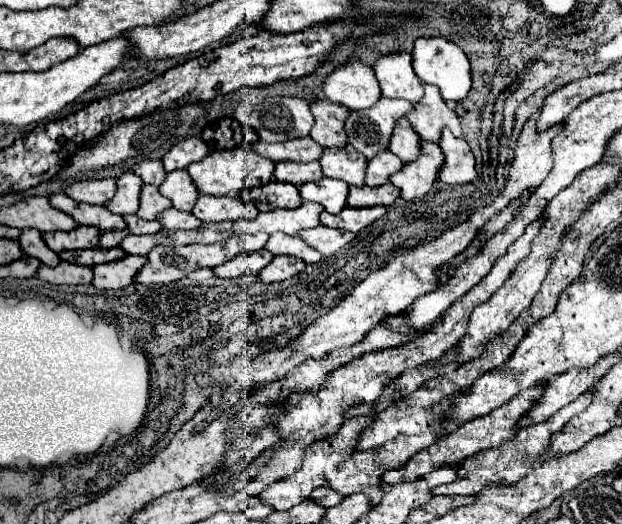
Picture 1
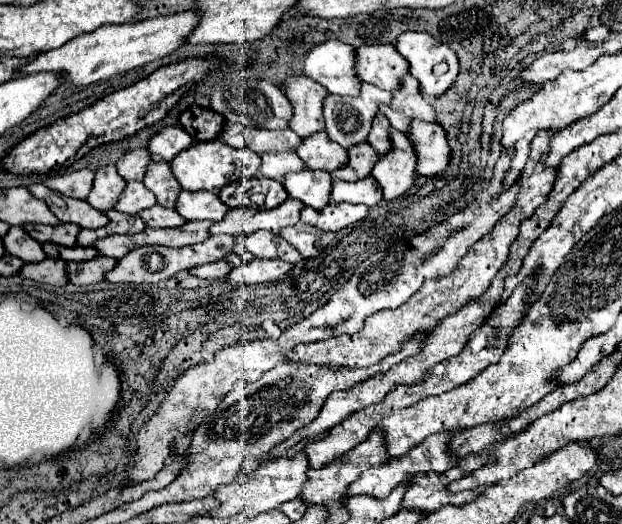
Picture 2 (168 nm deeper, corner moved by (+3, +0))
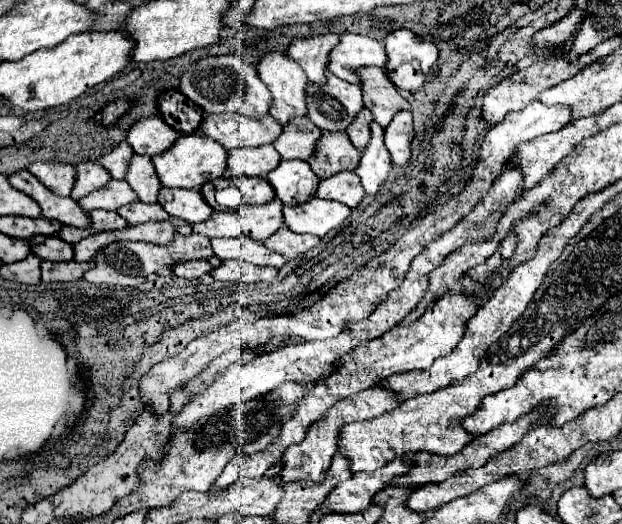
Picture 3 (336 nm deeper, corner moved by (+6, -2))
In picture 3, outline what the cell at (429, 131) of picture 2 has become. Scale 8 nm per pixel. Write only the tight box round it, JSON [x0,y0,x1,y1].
[385,112,415,166]

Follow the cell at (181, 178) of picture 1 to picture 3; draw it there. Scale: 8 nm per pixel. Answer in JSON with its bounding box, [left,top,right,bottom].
[125,154,161,204]

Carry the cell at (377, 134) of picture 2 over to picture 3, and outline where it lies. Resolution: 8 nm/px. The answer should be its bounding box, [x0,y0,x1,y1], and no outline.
[347,108,373,150]

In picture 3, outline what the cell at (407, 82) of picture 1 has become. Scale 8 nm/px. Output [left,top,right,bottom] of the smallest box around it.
[329,34,387,84]

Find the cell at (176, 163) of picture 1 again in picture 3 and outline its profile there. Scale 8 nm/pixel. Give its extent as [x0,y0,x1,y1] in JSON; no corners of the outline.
[127,116,179,156]

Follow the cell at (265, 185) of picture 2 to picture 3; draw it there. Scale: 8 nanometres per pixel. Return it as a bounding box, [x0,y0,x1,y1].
[229,176,275,204]

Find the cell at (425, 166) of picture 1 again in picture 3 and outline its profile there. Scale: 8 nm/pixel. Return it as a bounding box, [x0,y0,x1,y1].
[355,122,393,194]

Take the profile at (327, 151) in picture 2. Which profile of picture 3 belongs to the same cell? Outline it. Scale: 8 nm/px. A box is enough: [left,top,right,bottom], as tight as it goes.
[273,118,321,160]

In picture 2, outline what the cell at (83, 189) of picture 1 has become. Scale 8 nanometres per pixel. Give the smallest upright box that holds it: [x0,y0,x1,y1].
[44,168,94,200]

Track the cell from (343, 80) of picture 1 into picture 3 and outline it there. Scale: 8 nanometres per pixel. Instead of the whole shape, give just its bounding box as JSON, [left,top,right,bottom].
[289,34,339,86]

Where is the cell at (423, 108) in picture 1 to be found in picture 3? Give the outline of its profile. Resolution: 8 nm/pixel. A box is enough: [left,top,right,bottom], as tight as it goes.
[363,68,411,128]

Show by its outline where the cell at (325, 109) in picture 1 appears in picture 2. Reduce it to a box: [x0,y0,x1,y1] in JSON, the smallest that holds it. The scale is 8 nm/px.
[284,74,328,138]

